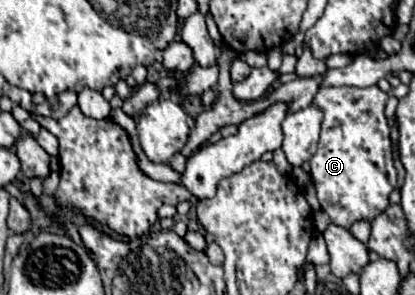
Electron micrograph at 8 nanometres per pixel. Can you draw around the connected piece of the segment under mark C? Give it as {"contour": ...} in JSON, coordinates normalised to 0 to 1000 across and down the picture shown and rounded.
{"contour":[[[908,288],[865,302],[865,295],[773,295],[754,329],[754,356],[778,376],[769,505],[749,532],[749,607],[764,641],[764,675],[773,708],[798,736],[817,769],[841,776],[855,749],[899,749],[913,722],[937,702],[937,661],[957,634],[957,573],[942,532],[942,471],[937,471],[937,410],[928,397],[928,349],[937,322],[923,315]]]}

